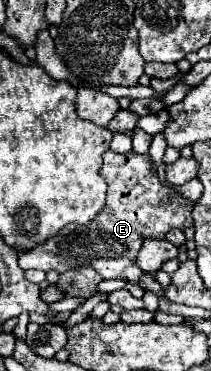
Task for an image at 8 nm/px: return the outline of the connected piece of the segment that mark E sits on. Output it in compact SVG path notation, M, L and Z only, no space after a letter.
M104 153L102 177L108 183L108 203L100 215L88 223L88 227L66 227L60 235L48 239L36 247L36 251L18 253L22 269L42 269L42 271L70 271L76 267L90 265L102 279L124 279L128 283L140 285L144 271L136 267L136 257L146 239L164 239L170 229L194 227L192 209L194 201L186 199L176 187L164 185L158 173L152 169L150 155L130 153Z

